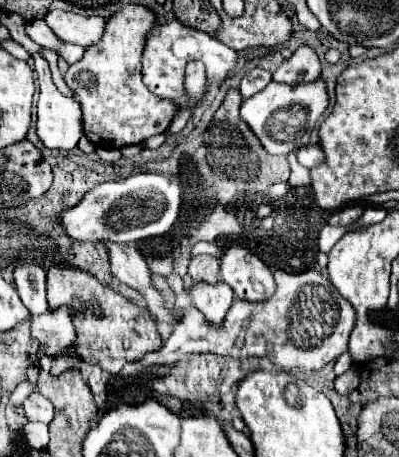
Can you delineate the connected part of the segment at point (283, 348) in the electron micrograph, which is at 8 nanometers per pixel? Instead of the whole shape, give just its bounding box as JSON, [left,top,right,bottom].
[136,269,356,371]

